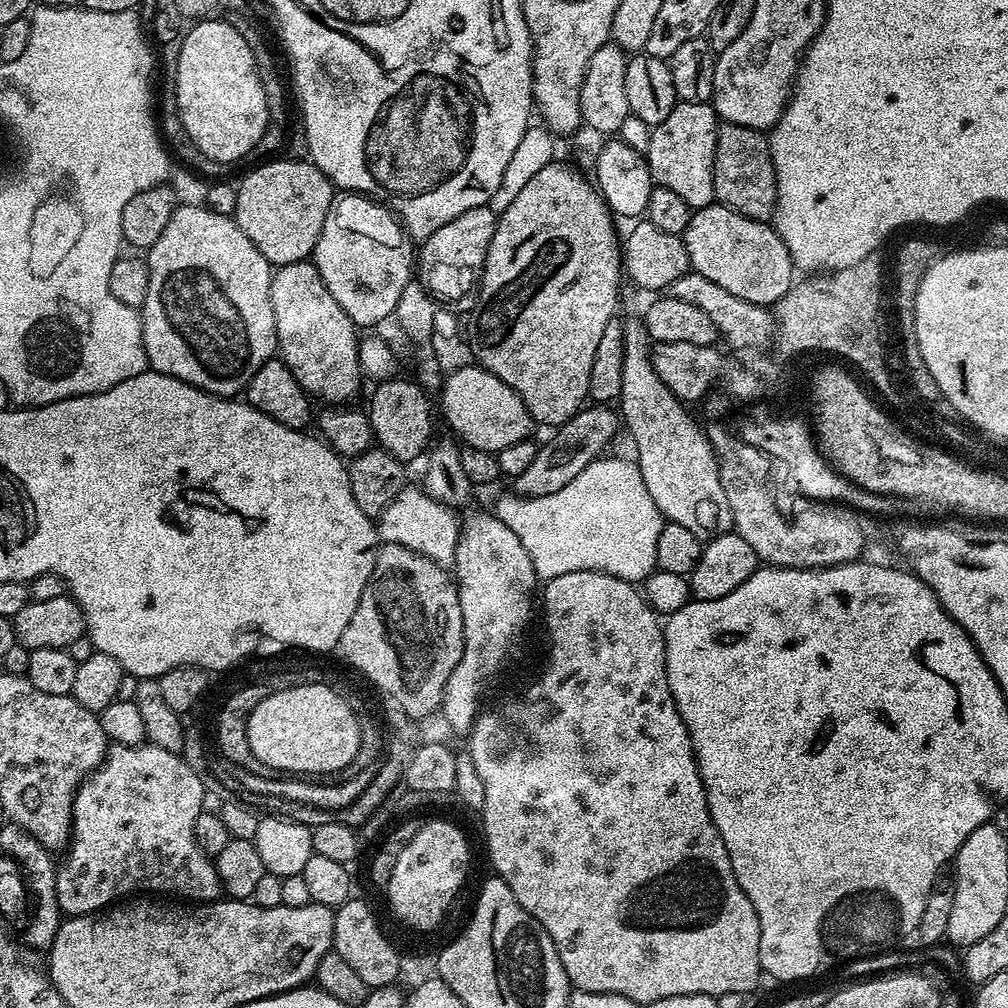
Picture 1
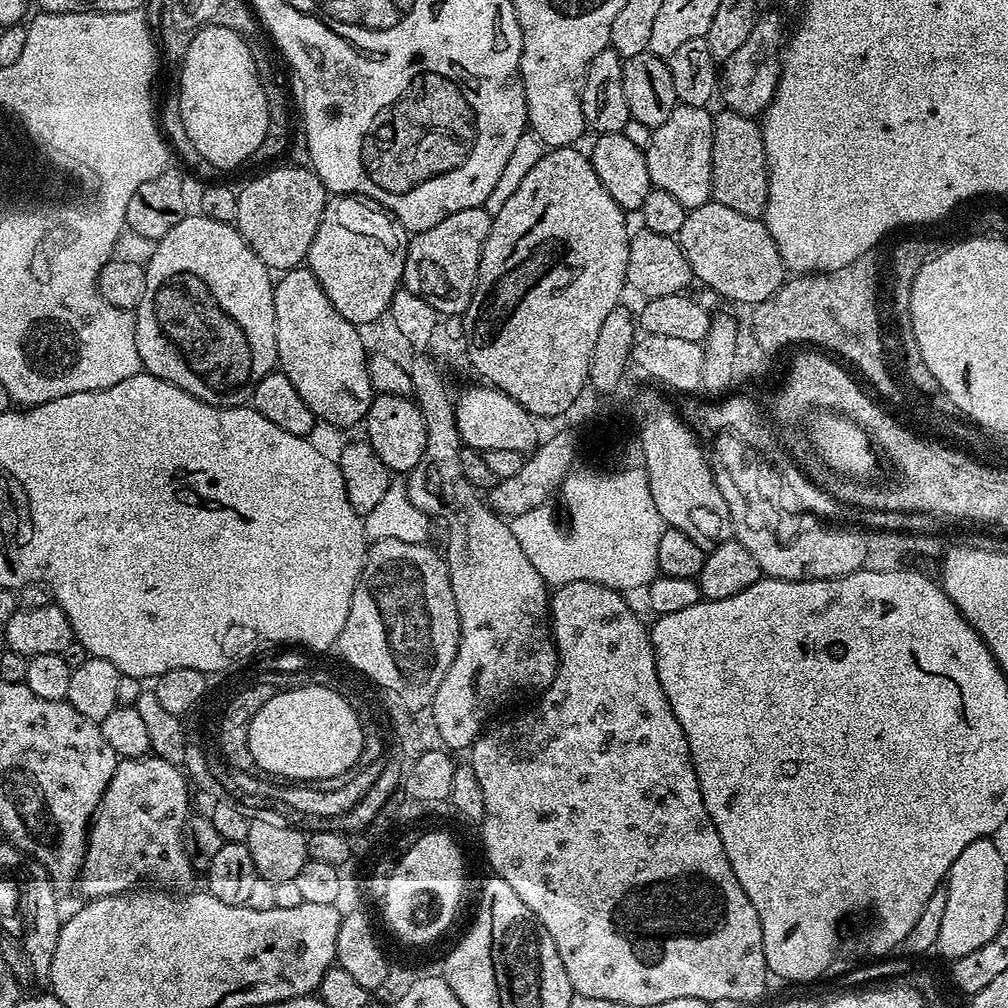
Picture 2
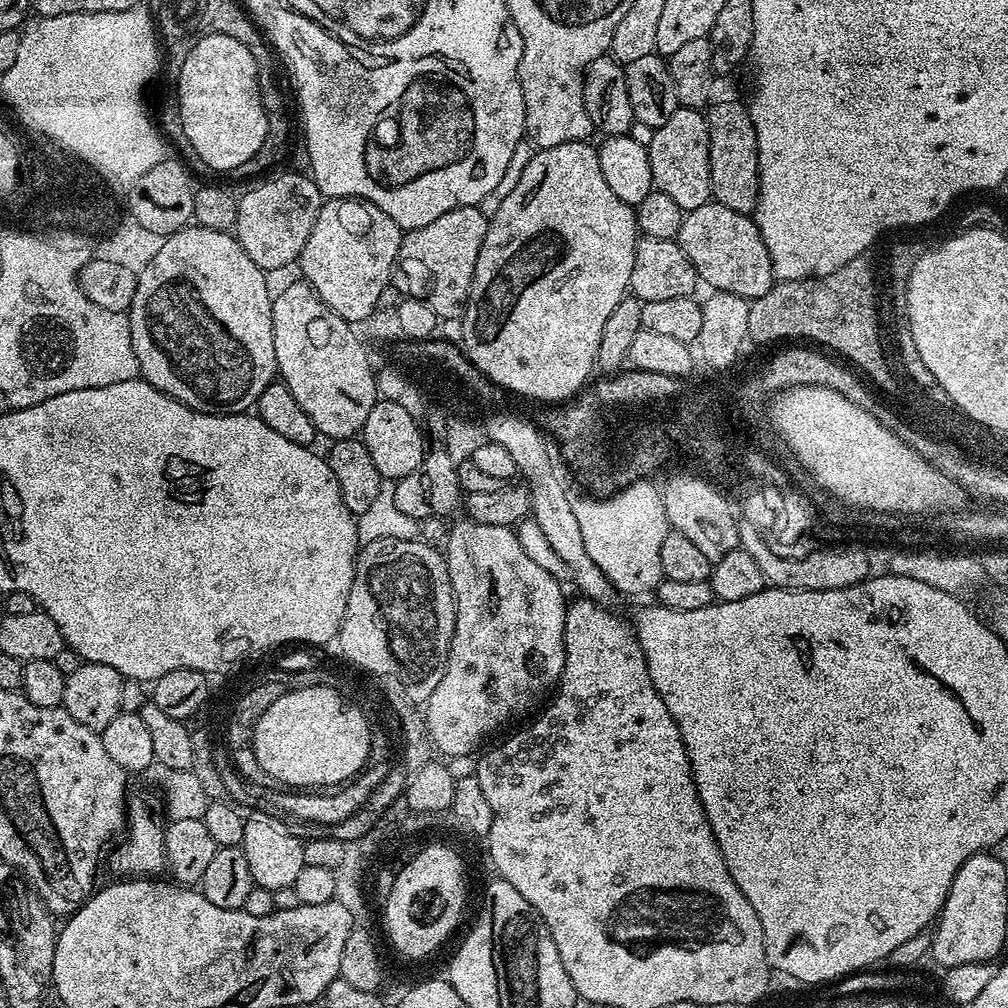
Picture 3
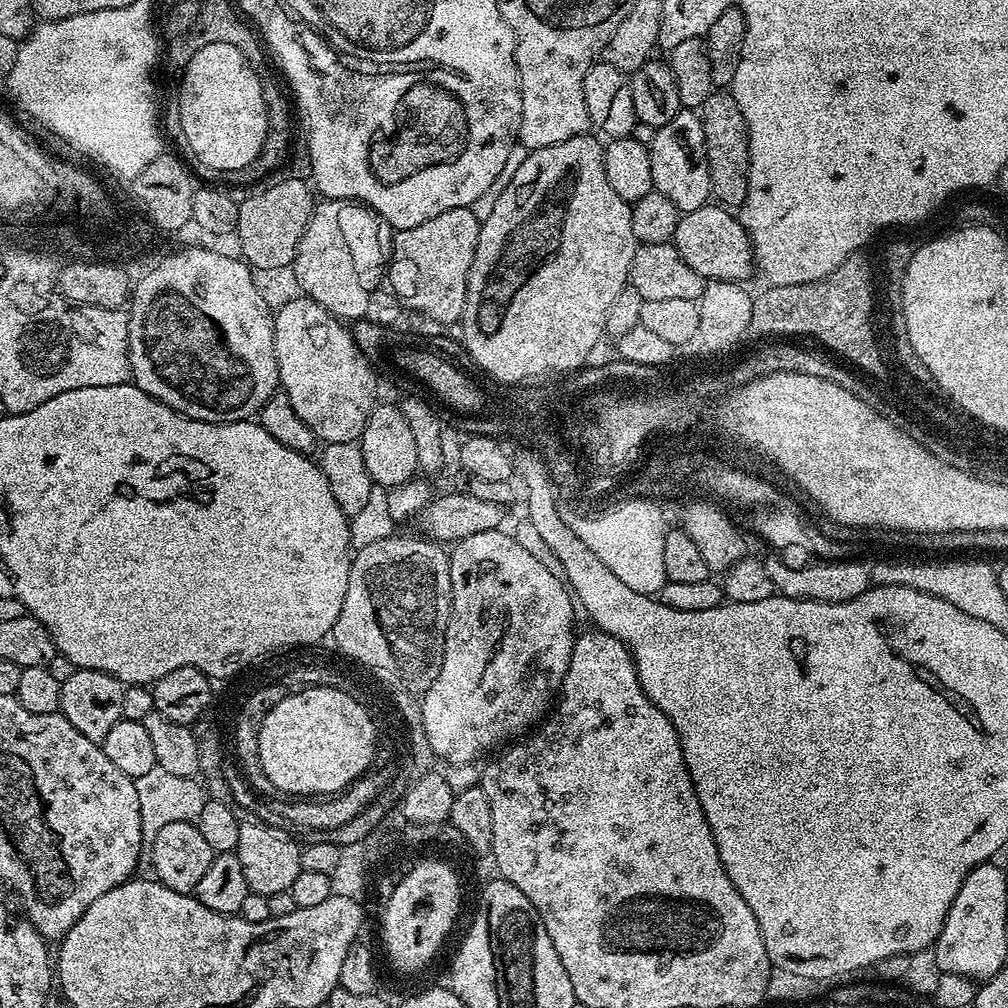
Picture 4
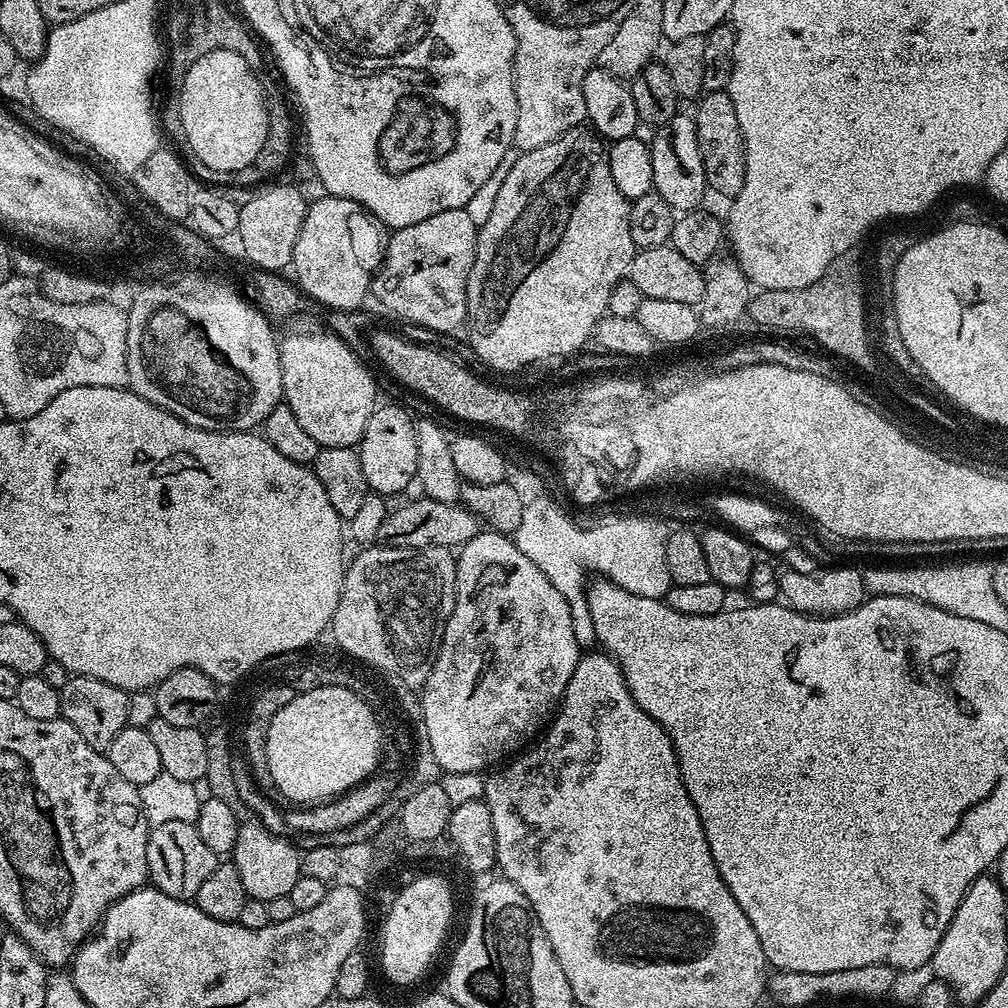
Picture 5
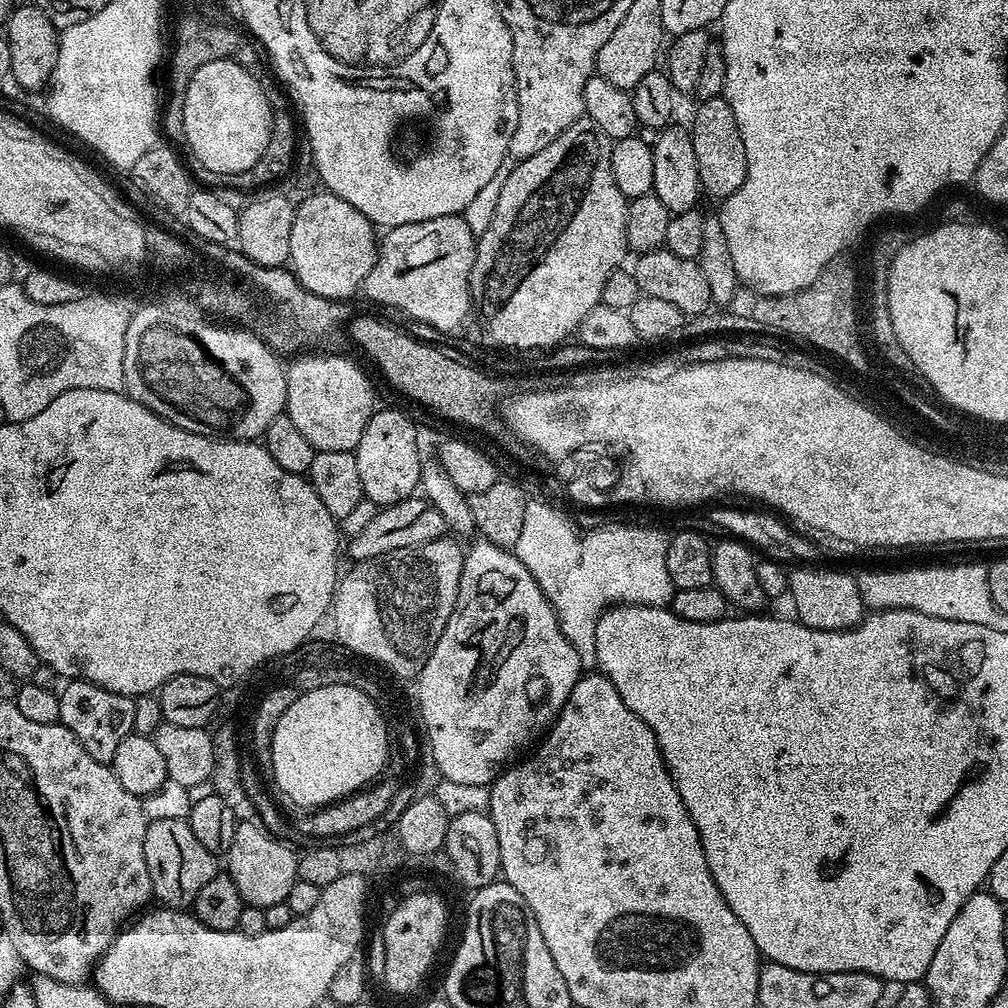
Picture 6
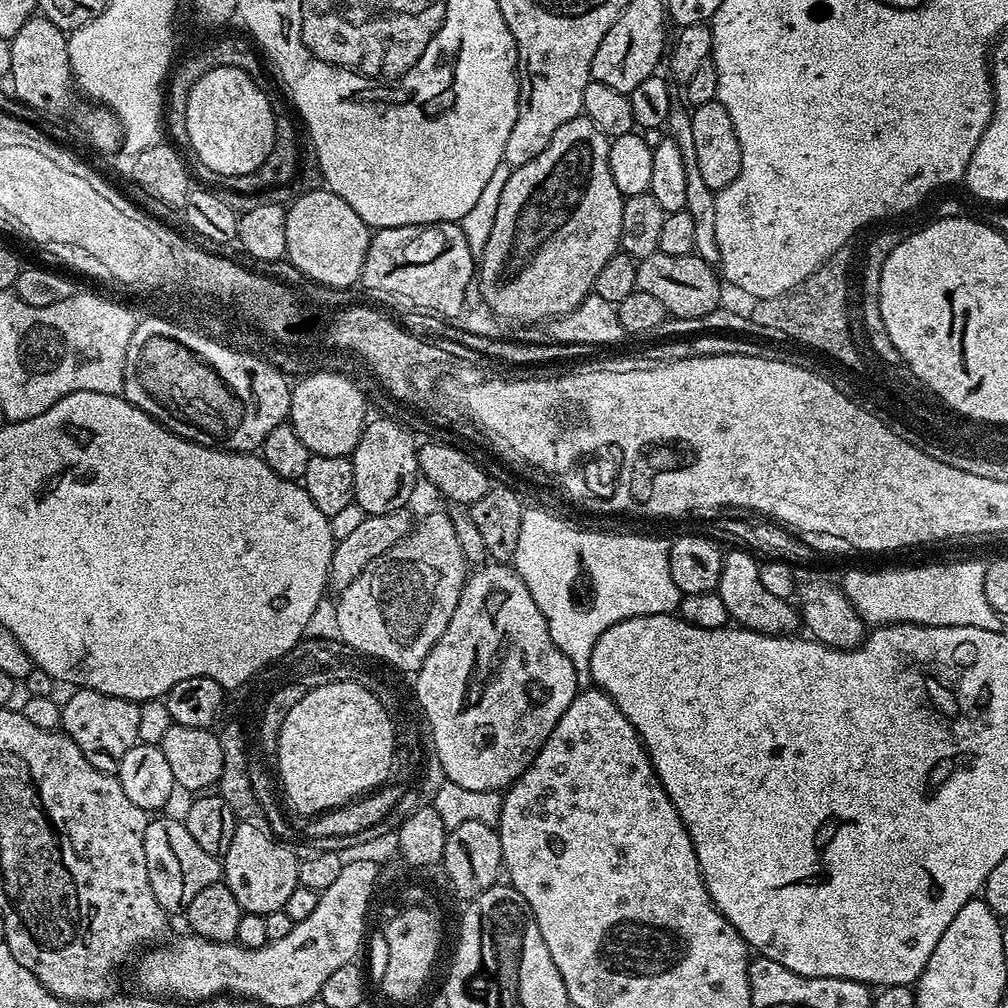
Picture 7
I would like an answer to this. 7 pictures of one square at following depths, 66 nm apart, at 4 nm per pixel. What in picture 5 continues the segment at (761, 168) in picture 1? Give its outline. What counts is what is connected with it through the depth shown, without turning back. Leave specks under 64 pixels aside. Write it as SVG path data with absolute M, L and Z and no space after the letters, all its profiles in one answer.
M727 91L704 92L696 106L694 119L698 150L702 150L702 170L706 170L708 187L720 196L734 198L742 190L742 182L746 182L746 154L742 130L738 126L738 114L734 114L734 105Z

